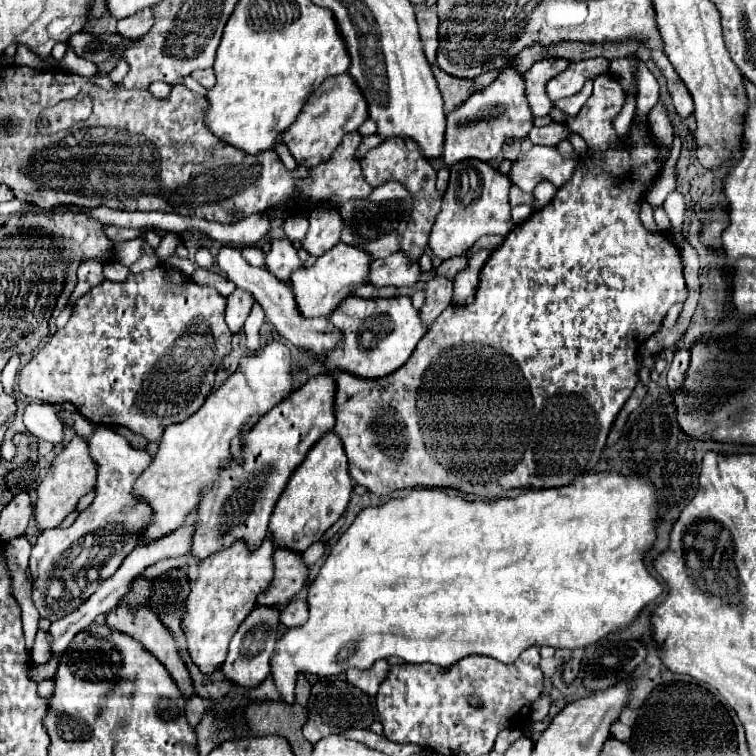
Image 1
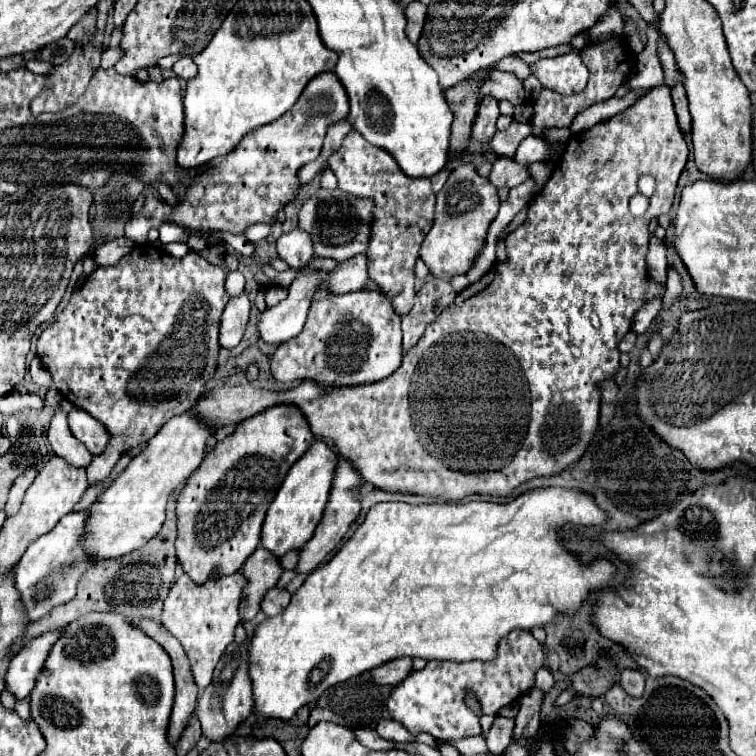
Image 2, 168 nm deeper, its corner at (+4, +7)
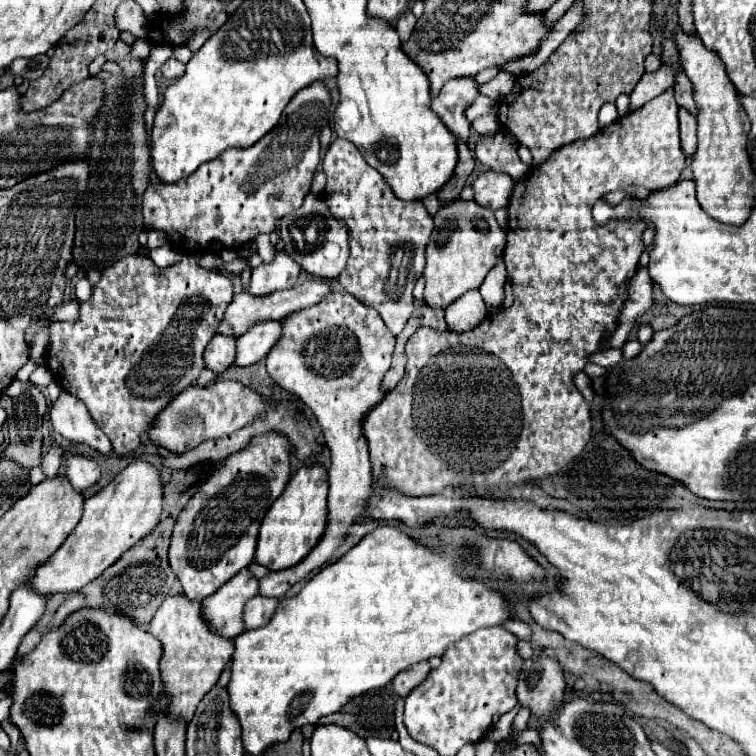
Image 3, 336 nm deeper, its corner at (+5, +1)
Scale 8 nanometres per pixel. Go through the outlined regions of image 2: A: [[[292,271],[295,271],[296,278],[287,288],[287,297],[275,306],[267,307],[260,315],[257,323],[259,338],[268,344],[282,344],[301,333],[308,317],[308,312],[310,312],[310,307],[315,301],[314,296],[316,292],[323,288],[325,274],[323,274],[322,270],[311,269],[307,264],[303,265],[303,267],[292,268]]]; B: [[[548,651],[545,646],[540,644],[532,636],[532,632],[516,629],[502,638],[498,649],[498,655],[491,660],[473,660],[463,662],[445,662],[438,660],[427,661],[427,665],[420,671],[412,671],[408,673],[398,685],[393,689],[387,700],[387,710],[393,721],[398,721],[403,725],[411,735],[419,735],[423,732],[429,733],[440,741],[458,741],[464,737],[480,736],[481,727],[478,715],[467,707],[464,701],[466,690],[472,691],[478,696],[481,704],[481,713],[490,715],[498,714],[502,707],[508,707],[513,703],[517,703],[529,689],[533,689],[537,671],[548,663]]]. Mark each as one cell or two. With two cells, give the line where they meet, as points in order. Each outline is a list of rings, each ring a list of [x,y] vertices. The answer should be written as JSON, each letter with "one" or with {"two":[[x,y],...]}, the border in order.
{"A":"one","B":"one"}

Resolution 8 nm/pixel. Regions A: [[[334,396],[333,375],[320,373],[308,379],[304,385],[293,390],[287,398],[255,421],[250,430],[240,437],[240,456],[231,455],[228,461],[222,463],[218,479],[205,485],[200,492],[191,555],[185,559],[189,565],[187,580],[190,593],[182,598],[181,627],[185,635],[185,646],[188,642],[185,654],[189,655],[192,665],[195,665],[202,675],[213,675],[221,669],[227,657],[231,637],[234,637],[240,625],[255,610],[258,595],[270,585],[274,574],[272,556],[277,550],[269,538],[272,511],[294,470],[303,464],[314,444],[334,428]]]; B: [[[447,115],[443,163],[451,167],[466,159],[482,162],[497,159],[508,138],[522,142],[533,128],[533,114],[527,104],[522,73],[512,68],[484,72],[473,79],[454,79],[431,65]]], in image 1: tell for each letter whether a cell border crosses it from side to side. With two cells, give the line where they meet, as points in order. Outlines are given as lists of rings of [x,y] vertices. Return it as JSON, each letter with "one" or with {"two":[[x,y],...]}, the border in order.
{"A":{"two":[[268,538],[252,550],[241,539],[237,539],[229,546],[199,561],[190,555]]},"B":{"two":[[502,69],[491,83],[476,91],[447,115]]}}

